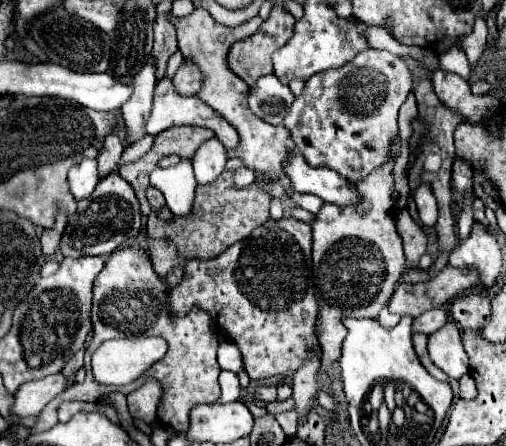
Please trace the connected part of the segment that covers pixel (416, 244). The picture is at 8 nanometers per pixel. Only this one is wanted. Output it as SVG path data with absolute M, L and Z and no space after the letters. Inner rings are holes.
M406 208L396 214L396 226L398 226L398 234L404 242L406 266L408 268L418 268L418 260L426 252L426 236L424 236L422 228L410 218Z

